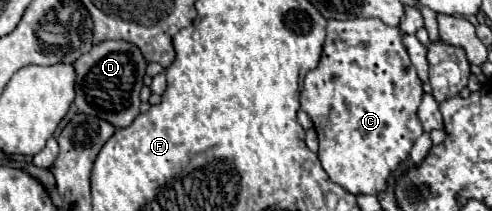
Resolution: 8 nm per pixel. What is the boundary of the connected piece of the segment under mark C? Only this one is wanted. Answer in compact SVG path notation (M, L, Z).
M376 17L348 21L330 19L326 25L326 41L320 63L316 69L308 71L300 101L318 133L318 159L330 179L352 195L378 195L384 191L388 175L402 159L408 157L414 141L424 133L416 115L422 93L422 81L410 65L398 27L390 27Z

